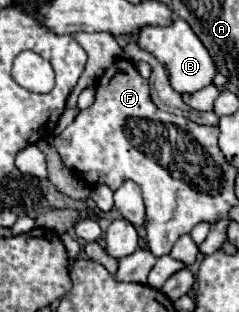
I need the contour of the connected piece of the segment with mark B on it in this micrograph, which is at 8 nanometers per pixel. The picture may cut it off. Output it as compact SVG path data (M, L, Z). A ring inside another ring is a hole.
M174 18L170 26L144 26L140 30L138 36L138 44L142 48L146 48L152 56L156 56L164 68L168 70L168 78L170 84L176 92L186 94L186 92L196 92L208 84L212 84L212 78L216 74L212 56L208 54L208 50L202 46L202 42L198 40L198 36L192 32L192 28L186 24L186 20L182 18Z

